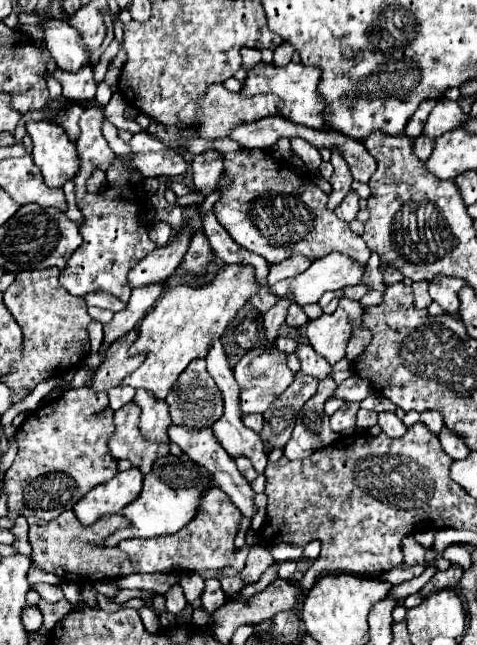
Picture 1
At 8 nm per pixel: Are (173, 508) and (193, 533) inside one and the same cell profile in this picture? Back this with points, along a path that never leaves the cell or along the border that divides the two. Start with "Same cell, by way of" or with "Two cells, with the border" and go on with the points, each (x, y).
Two cells, with the border (146, 538), (172, 535), (183, 529), (185, 525), (188, 525), (196, 517), (200, 507), (200, 498), (203, 498), (204, 492), (209, 489)

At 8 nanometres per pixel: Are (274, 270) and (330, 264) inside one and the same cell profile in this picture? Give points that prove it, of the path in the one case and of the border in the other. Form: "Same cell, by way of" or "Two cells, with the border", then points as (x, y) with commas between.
Two cells, with the border (270, 286), (283, 279), (290, 279), (304, 273), (313, 264), (313, 260)

